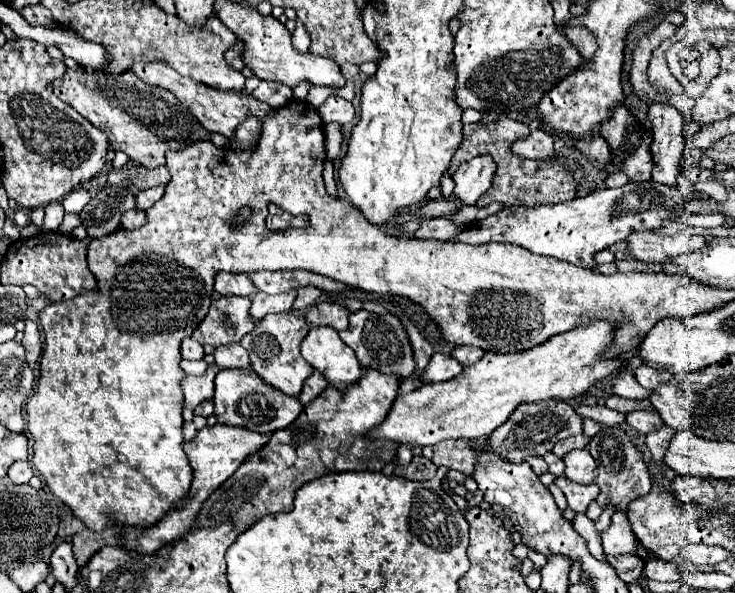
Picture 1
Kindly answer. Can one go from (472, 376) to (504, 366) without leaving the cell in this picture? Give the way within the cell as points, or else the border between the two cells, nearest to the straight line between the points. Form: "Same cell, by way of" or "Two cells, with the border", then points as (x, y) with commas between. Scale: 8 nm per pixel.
Same cell, by way of (488, 372)

